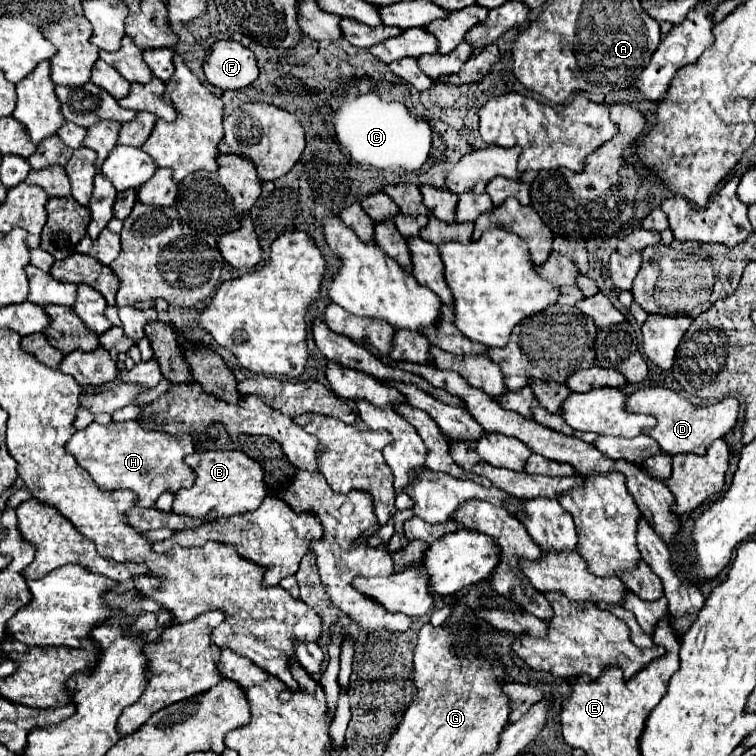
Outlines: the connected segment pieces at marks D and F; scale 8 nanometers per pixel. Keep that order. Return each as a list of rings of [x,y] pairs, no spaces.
[[[668,387],[638,389],[626,399],[624,409],[630,413],[646,413],[656,419],[656,425],[646,427],[644,433],[650,435],[658,443],[660,451],[666,455],[678,455],[678,453],[706,455],[708,445],[714,439],[724,437],[736,425],[736,417],[738,417],[738,401],[732,397],[726,397],[720,403],[710,405],[710,407],[694,407]]]
[[[216,41],[204,59],[204,75],[220,89],[248,87],[258,79],[256,57],[236,41]]]

